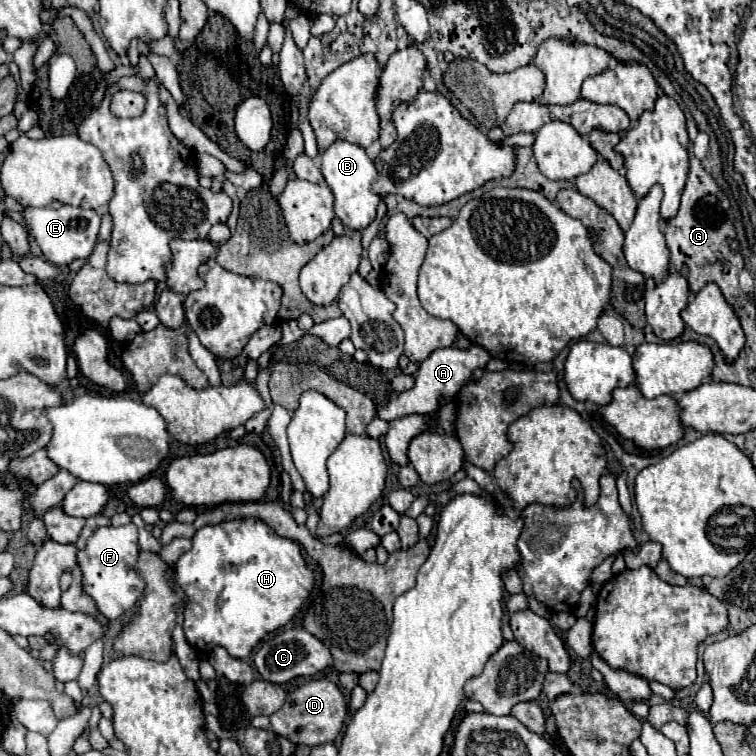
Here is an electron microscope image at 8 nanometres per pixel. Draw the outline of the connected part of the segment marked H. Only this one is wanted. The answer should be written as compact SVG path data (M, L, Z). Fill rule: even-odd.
M241 518L223 520L221 524L209 524L197 530L193 548L177 560L177 584L189 596L189 602L203 606L199 616L189 608L185 610L183 630L189 644L201 654L207 654L213 646L225 646L233 658L247 658L269 632L291 622L301 610L315 588L315 572L307 566L297 542L277 536L263 520Z

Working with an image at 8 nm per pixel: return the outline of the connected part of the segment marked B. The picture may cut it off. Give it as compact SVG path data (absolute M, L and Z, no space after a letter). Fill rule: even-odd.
M335 140L333 144L329 144L329 148L325 148L321 158L321 174L335 196L335 216L343 220L347 230L361 230L369 226L375 218L381 198L371 190L371 184L379 174L365 148L361 148L359 144L349 144L345 140Z

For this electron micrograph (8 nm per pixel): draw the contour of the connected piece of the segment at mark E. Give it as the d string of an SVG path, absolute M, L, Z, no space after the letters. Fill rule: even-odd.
M59 206L59 208L27 208L23 212L31 234L35 236L37 244L43 250L45 260L57 266L67 266L73 260L87 260L93 254L93 248L97 244L99 234L99 222L101 216L95 210L85 208L73 208L73 206ZM79 222L85 222L85 228L77 228Z

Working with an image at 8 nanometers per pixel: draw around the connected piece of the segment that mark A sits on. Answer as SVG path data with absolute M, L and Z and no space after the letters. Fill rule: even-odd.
M455 346L449 348L441 348L429 354L427 360L421 362L417 374L415 374L415 386L407 392L401 392L393 402L385 404L385 406L377 406L377 416L383 420L395 420L407 414L431 414L437 410L439 406L439 394L453 398L457 394L457 390L471 380L471 372L479 366L485 369L487 363L491 359L489 352L481 346L471 346L469 350L459 350Z

